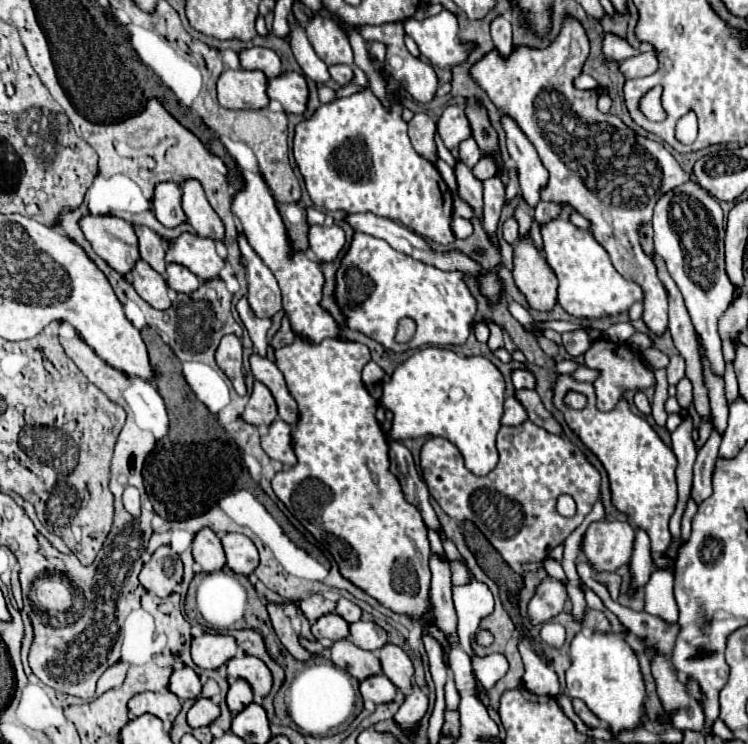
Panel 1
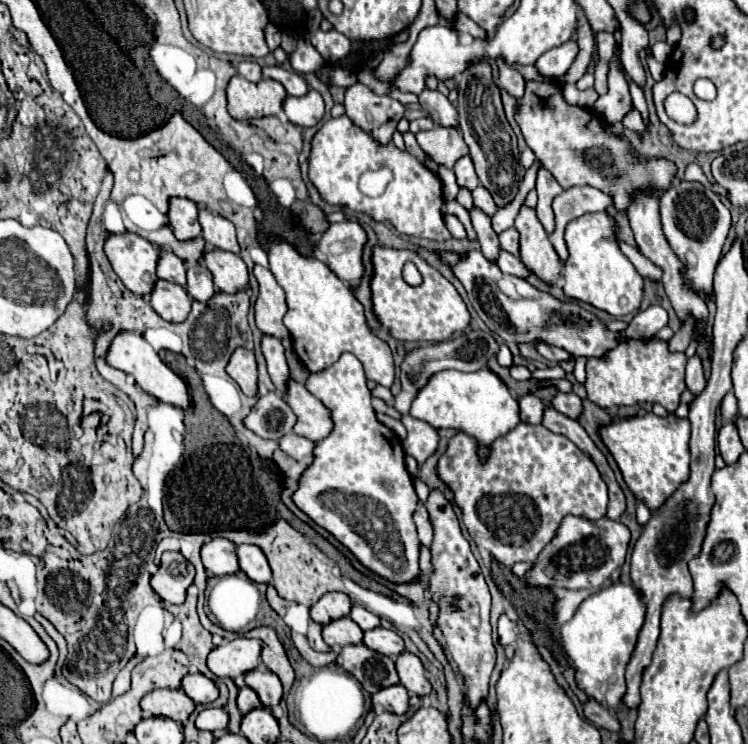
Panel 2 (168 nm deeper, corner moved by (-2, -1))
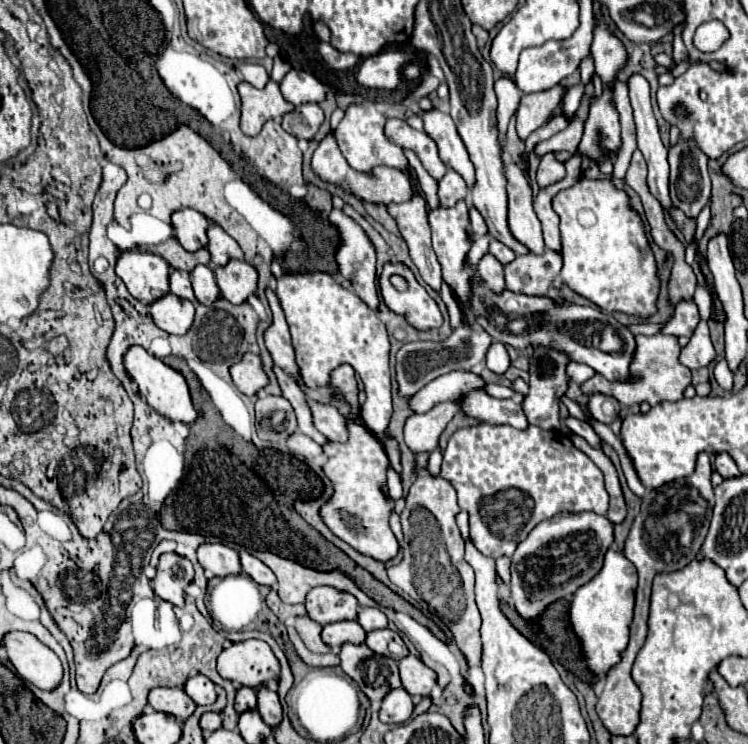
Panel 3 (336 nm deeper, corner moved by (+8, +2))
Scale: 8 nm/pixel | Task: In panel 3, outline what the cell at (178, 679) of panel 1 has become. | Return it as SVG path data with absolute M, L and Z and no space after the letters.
M190 674L186 684L184 684L184 692L196 702L196 704L212 704L216 700L216 690L214 690L214 682L208 680L202 674Z

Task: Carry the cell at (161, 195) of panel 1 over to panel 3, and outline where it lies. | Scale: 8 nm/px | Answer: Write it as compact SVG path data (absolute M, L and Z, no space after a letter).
M182 208L172 214L172 226L174 226L174 236L186 248L188 252L196 252L198 248L204 248L208 238L206 238L206 228L208 228L208 218L192 208Z

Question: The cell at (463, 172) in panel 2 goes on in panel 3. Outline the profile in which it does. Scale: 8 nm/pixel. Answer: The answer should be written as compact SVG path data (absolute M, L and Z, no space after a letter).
M448 170L444 178L438 182L438 196L440 206L454 206L458 200L464 200L468 194L466 182L462 182L462 176L456 170Z

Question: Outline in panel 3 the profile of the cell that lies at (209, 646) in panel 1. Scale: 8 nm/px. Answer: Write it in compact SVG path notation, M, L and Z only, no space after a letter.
M242 640L242 642L230 642L230 646L226 646L220 656L218 656L218 674L222 678L228 678L240 686L248 686L248 688L258 688L262 684L266 684L270 678L278 678L280 666L276 656L272 654L270 646L264 640Z

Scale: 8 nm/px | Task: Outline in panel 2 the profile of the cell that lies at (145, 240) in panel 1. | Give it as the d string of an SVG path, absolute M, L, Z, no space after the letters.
M160 249L160 265L158 265L158 277L178 283L178 285L186 285L186 267L184 261L178 259L172 251L168 249Z

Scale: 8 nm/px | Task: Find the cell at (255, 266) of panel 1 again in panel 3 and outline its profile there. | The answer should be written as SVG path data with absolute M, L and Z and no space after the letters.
M266 288L266 298L268 298L268 304L272 310L272 322L264 330L264 344L266 344L274 364L280 366L284 372L288 372L296 380L300 376L300 370L294 360L294 350L290 344L290 332L288 332L288 324L284 320L284 312L282 312L280 302L272 288Z

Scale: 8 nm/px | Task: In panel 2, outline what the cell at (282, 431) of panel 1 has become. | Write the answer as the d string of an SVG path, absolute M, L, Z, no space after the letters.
M288 433L288 437L280 439L280 449L299 463L304 463L305 467L314 461L314 447L316 447L314 441L300 437L296 433Z

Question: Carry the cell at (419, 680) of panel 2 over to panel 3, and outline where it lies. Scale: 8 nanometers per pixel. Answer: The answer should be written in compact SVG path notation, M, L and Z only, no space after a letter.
M406 656L398 662L402 686L410 696L428 696L436 684L436 674L416 656Z

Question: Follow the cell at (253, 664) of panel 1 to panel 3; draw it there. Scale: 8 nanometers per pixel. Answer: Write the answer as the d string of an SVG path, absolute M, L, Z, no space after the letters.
M258 686L256 696L258 696L258 712L262 720L270 726L278 726L278 722L282 720L282 706L278 702L278 694L268 686Z

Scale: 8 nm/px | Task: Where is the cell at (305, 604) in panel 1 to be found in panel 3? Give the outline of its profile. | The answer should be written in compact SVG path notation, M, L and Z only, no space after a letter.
M316 586L306 596L306 610L314 622L324 626L338 620L356 620L358 602L348 592L332 586Z

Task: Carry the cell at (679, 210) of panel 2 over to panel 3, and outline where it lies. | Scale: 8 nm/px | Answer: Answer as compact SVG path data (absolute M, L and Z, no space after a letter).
M678 140L668 150L670 200L686 218L698 218L710 198L708 156L690 140Z

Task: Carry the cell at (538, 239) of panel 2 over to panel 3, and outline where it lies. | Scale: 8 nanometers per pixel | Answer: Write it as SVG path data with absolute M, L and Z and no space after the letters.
M508 164L508 226L510 232L522 246L526 246L532 254L542 254L546 250L542 240L540 222L532 210L532 190L528 180L524 178L520 166Z

